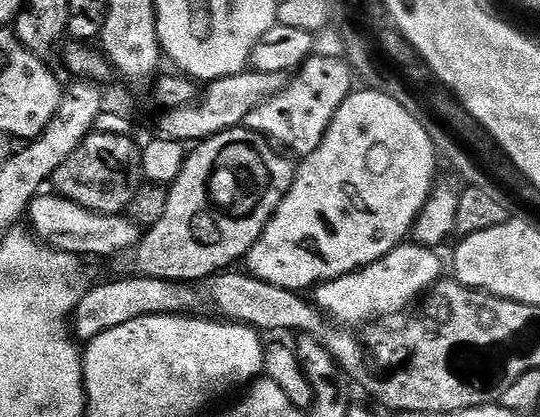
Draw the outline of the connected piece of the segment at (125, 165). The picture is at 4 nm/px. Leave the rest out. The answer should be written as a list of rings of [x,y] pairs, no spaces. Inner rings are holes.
[[[91,132],[85,142],[57,168],[52,177],[53,191],[65,200],[76,202],[93,212],[117,216],[125,213],[140,187],[142,175],[142,149],[135,137],[114,133]]]

